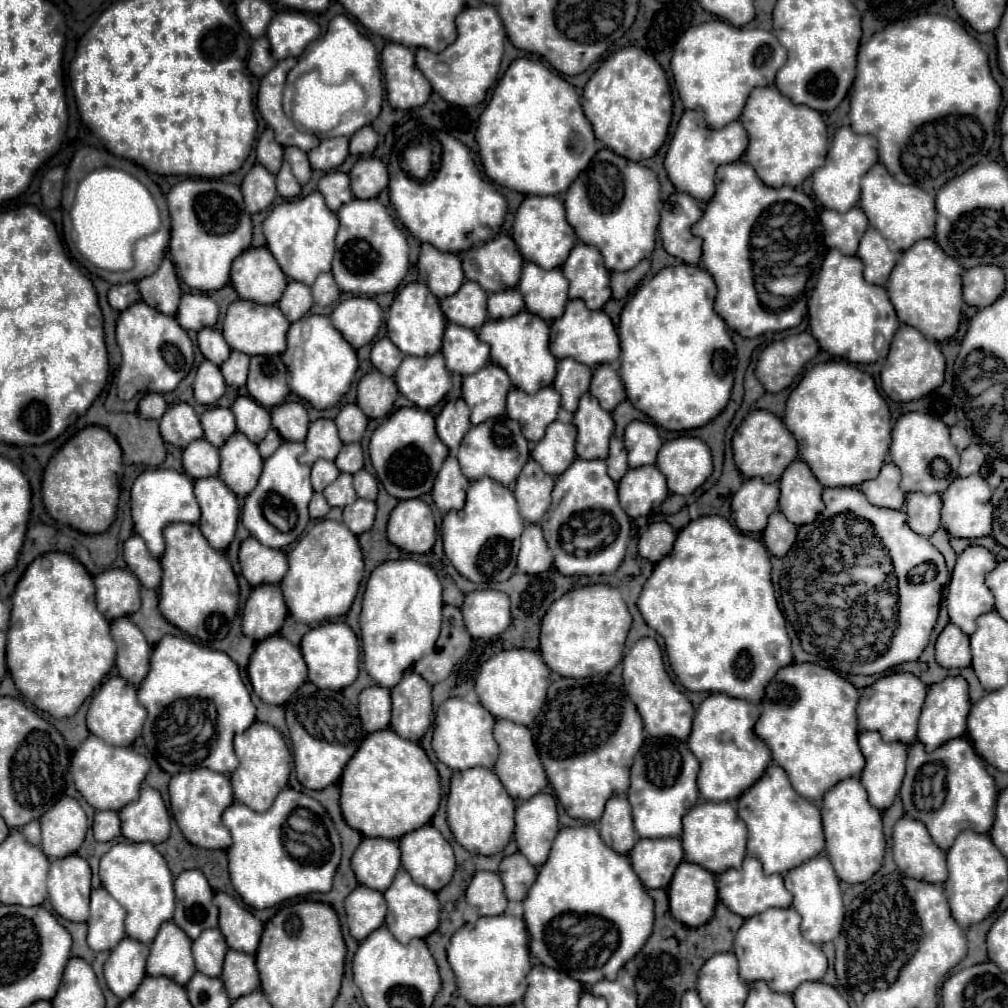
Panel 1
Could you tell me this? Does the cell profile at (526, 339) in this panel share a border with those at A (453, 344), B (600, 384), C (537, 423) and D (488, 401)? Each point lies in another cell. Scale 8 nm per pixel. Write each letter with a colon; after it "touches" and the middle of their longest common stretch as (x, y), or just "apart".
A: touches (484, 342)
B: apart
C: touches (528, 392)
D: touches (503, 370)

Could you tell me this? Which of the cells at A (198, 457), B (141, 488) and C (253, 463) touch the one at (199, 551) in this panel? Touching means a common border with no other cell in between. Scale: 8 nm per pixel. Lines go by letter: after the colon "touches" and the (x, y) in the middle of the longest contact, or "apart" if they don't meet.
A: apart
B: touches (166, 526)
C: apart

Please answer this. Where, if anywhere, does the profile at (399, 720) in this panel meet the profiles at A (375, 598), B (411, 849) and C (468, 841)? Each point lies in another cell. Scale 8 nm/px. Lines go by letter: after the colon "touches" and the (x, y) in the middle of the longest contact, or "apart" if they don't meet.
A: touches (401, 677)
B: apart
C: apart

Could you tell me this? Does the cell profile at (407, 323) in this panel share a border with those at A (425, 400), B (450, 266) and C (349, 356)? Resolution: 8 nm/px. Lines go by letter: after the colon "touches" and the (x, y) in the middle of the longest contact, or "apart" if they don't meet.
A: touches (423, 355)
B: touches (429, 289)
C: apart

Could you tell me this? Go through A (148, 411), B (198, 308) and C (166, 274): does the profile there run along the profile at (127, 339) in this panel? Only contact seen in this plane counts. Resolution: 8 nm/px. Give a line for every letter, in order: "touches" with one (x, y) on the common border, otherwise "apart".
A: touches (154, 392)
B: touches (180, 324)
C: touches (156, 309)

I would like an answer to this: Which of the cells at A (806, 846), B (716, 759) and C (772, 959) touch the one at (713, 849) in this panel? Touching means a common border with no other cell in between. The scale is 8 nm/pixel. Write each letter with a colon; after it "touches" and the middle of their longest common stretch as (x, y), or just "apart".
A: touches (745, 826)
B: touches (716, 801)
C: apart

